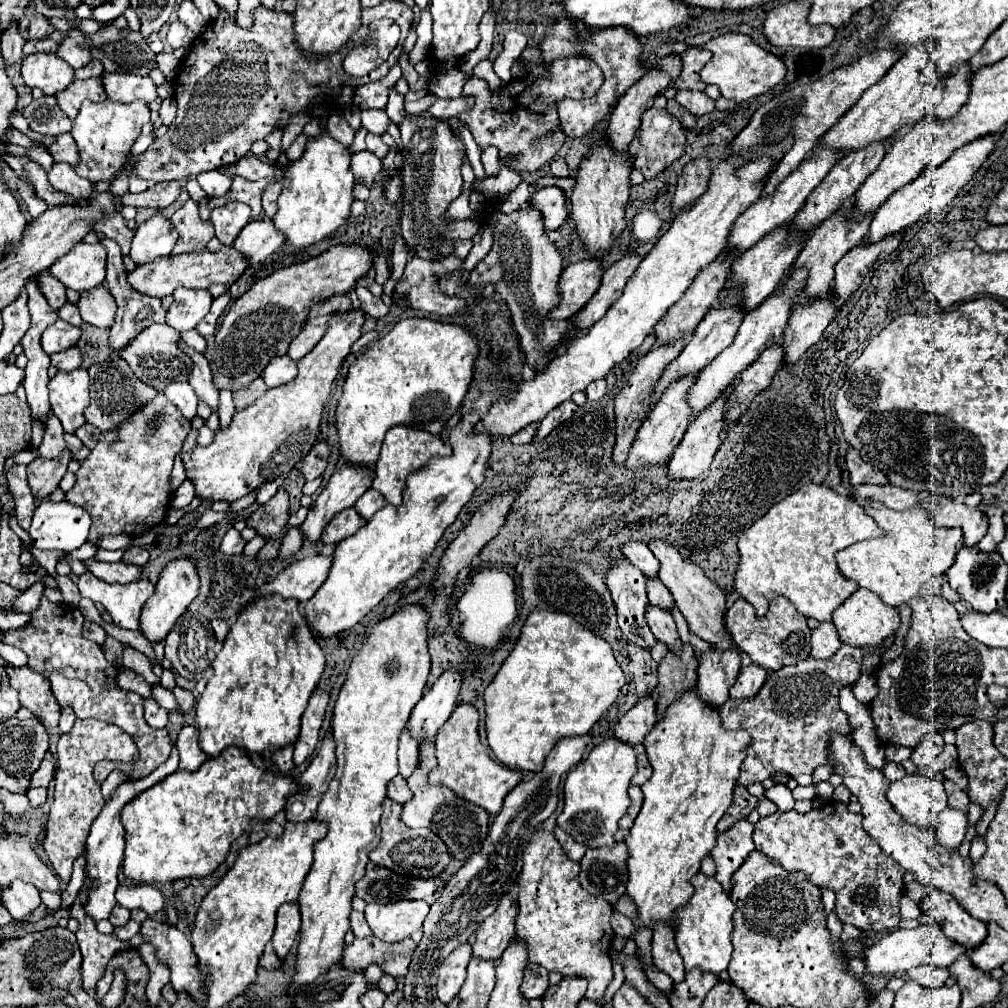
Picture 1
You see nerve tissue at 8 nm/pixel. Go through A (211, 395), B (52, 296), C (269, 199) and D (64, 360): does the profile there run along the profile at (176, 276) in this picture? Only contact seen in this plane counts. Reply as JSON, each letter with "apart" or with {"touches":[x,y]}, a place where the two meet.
{"A":"apart","B":"apart","C":"apart","D":"apart"}

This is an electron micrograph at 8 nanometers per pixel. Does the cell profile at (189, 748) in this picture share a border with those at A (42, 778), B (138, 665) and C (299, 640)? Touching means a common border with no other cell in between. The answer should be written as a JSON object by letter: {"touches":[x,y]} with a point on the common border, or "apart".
{"A":"apart","B":"apart","C":{"touches":[198,741]}}

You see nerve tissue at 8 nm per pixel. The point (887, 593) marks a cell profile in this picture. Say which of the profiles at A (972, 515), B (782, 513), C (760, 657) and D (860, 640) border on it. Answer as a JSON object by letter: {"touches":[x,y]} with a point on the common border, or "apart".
{"A":{"touches":[943,526]},"B":{"touches":[839,569]},"C":"apart","D":{"touches":[878,596]}}

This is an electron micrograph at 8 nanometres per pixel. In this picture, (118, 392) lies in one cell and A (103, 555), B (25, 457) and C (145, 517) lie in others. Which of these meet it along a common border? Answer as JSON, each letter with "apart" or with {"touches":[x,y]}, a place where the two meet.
{"A":"apart","B":"apart","C":{"touches":[130,416]}}

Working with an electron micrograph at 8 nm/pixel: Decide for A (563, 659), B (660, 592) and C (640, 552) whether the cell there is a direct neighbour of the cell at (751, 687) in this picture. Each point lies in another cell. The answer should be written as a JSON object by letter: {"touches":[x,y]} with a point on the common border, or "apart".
{"A":"apart","B":"apart","C":"apart"}

